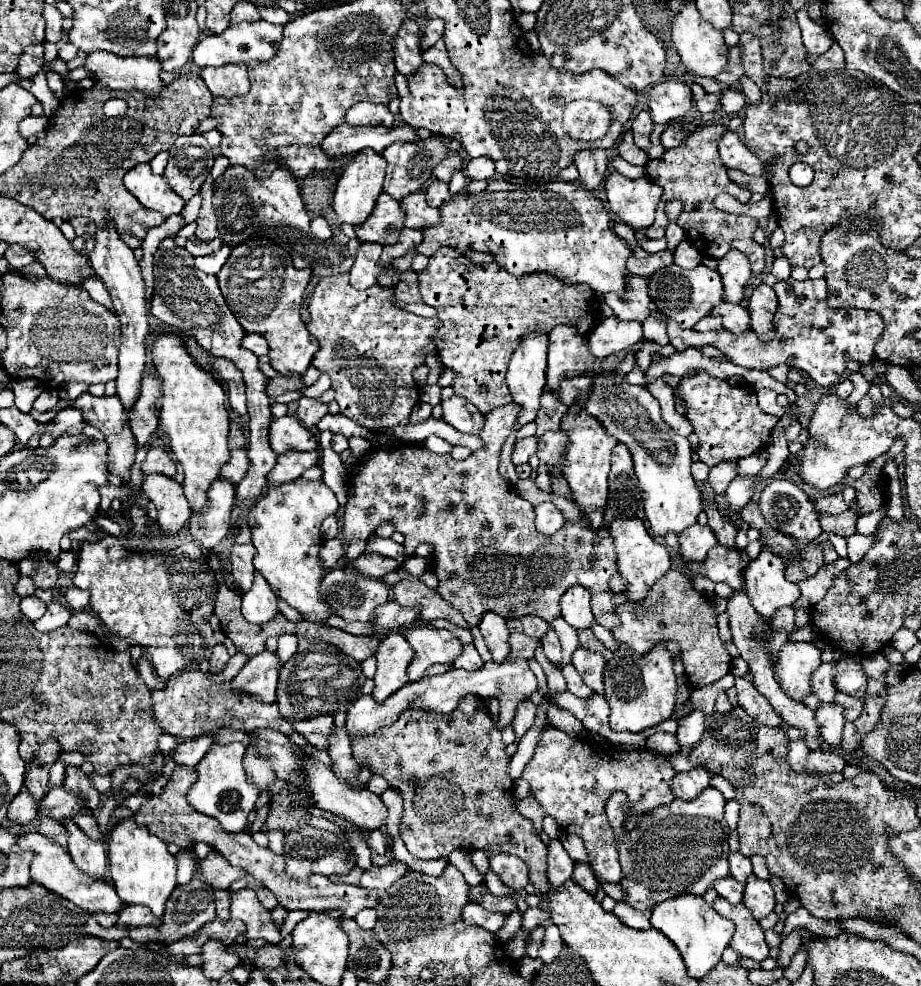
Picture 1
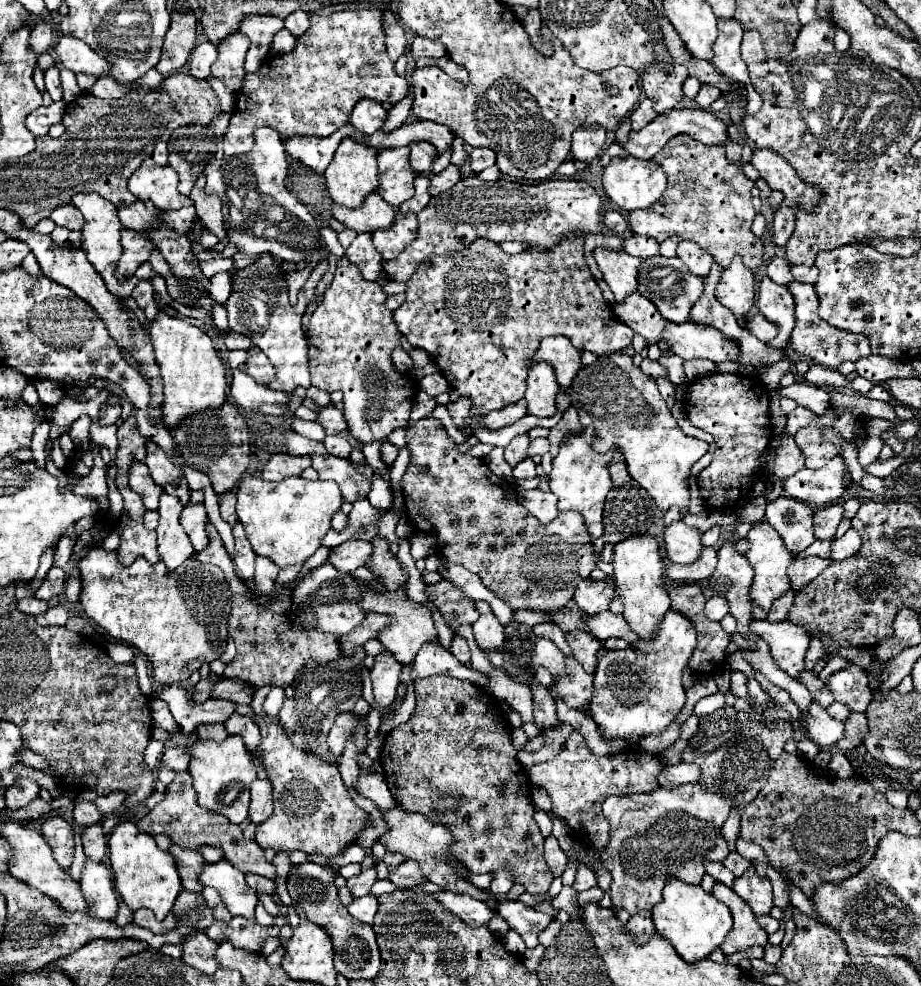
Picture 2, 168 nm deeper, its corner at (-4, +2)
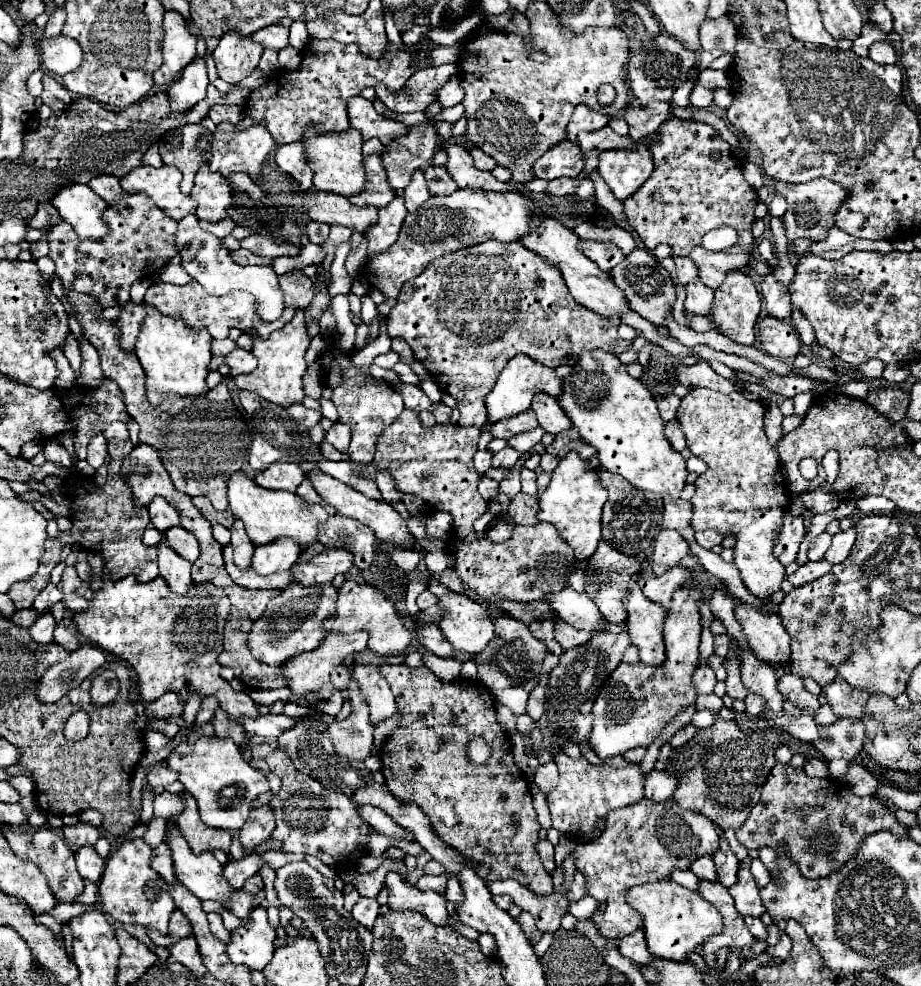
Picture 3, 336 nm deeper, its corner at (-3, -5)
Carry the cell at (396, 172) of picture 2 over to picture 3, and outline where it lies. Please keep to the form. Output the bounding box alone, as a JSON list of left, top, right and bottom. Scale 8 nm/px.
[348,154,396,208]

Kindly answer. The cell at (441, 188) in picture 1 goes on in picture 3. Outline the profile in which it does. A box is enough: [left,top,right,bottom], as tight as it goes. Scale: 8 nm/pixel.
[424,166,456,194]

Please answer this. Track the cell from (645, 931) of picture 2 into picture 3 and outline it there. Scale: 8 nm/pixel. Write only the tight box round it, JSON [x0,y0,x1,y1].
[618,928,654,964]

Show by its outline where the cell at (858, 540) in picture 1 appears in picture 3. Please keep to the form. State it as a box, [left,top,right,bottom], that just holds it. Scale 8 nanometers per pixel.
[824,528,856,564]

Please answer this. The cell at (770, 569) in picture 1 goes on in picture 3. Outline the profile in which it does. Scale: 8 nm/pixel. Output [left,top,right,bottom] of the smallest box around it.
[676,388,790,598]

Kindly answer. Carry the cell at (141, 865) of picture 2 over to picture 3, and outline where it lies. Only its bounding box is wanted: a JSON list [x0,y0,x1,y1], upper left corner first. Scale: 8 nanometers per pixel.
[98,840,176,934]

